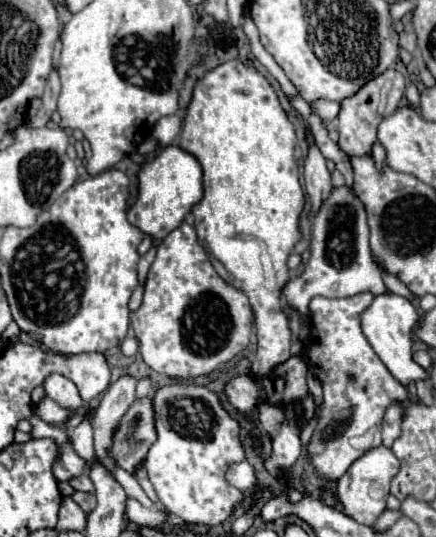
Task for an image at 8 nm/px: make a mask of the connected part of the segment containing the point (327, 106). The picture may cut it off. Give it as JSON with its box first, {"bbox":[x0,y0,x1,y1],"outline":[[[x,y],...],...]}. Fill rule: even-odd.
{"bbox":[312,99,340,121],"outline":[[[320,99],[320,101],[312,103],[312,109],[314,109],[322,119],[332,121],[332,119],[338,115],[338,111],[340,111],[340,103],[338,103],[338,101],[324,101],[324,99]]]}

